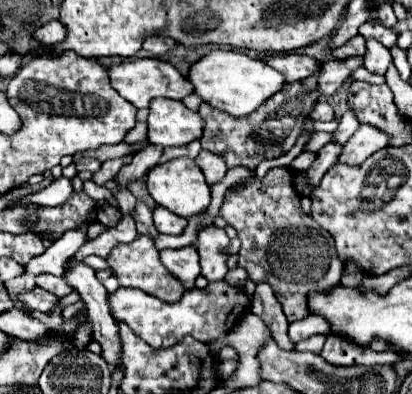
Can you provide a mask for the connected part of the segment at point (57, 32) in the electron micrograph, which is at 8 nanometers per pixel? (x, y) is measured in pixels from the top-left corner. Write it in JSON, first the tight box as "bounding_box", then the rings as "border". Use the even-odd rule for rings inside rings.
{"bounding_box":[33,20,65,44],"border":[[[51,20],[45,26],[37,28],[33,32],[33,38],[37,42],[41,42],[41,44],[57,44],[57,42],[61,42],[65,38],[65,26],[59,20]]]}

